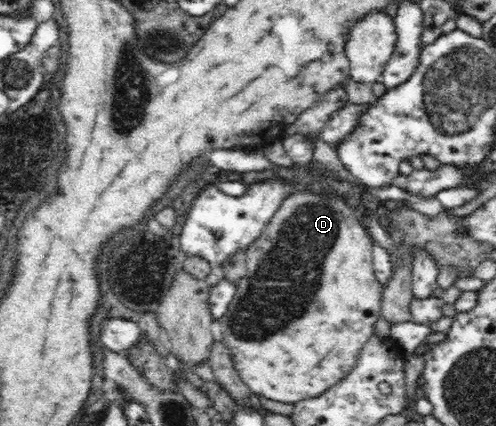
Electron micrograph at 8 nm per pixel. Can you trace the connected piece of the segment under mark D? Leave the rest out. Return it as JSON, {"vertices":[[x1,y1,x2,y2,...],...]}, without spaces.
{"vertices":[[297,191,281,202,279,209,265,224,263,231,249,247,246,247,247,273,237,284,235,297,231,301,227,313,218,319,223,336,221,340,229,347,233,367,239,371,238,375,241,375,243,383,253,393,259,393,273,401,296,404,301,399,309,399,309,397,317,397,317,393,325,393,325,389,329,389,329,385,333,385,333,381,337,381,337,377,345,377,345,373,349,373,349,369,353,369,353,357,357,357,357,349,361,349,361,345,365,345,375,329,375,324,382,320,380,313,384,286,375,278,372,262,372,249,375,247,375,243,372,241,371,232,365,225,359,223,355,207,349,207,343,199,337,199,335,195,317,195,317,193]]}

